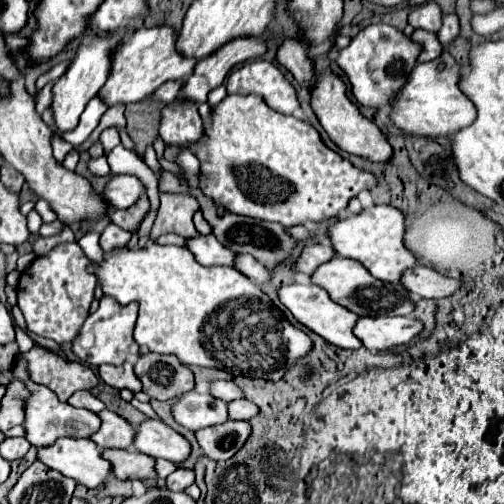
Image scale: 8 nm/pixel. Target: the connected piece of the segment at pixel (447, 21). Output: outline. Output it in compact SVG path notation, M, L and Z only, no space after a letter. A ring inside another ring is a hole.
M445 15L445 17L443 17L443 27L441 27L441 31L437 33L439 41L447 47L449 41L453 41L453 39L459 37L459 33L461 33L461 27L459 27L457 15Z

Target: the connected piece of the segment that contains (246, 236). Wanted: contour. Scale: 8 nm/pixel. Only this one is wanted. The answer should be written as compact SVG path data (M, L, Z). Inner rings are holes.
M163 171L161 179L159 179L159 189L161 191L171 191L171 193L173 191L175 193L191 193L199 201L199 207L201 207L205 219L211 223L213 235L225 247L233 249L235 253L249 253L249 255L253 255L257 261L261 261L269 269L275 269L283 261L287 261L291 257L295 245L297 245L297 241L291 237L291 233L283 225L277 225L277 223L271 223L271 221L257 221L253 217L237 217L235 213L225 213L225 217L217 217L217 209L213 209L213 201L209 201L209 197L203 197L199 187L189 187L183 181L179 181L175 175L167 173L167 171Z

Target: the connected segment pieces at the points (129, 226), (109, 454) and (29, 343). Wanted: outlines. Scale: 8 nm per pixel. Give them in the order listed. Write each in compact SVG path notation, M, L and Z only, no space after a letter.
M143 195L133 207L121 209L121 211L113 211L109 215L109 219L111 219L111 223L115 223L115 225L119 225L119 227L123 227L123 229L127 229L131 233L135 233L147 213L149 213L149 199Z
M105 449L103 453L113 465L113 475L119 479L157 479L155 459L145 457L137 449Z
M15 323L15 335L17 335L17 345L19 345L19 351L29 351L33 347L33 339L29 337L29 333L25 329L21 329L17 323Z

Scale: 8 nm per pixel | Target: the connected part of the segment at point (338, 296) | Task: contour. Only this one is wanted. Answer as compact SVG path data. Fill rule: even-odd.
M333 257L331 261L323 263L315 273L313 273L313 283L321 285L327 289L329 297L347 307L349 311L357 315L369 315L369 317L383 317L383 315L409 315L415 311L415 303L409 299L409 291L401 283L387 283L387 281L377 281L367 269L353 259L347 257Z

